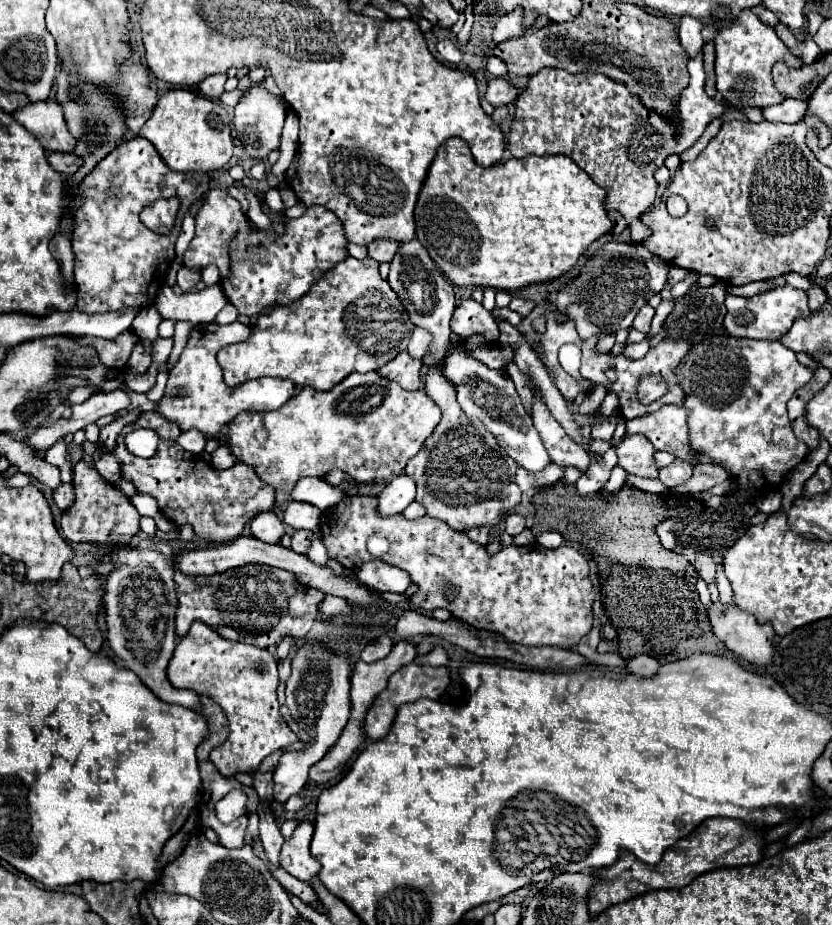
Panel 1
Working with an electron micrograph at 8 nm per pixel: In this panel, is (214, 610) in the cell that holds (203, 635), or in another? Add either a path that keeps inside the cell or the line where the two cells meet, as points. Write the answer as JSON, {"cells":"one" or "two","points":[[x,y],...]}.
{"cells":"two","points":[[178,639],[184,638],[188,634],[192,623],[203,621],[216,631],[218,635],[224,637],[224,639],[258,647]]}

